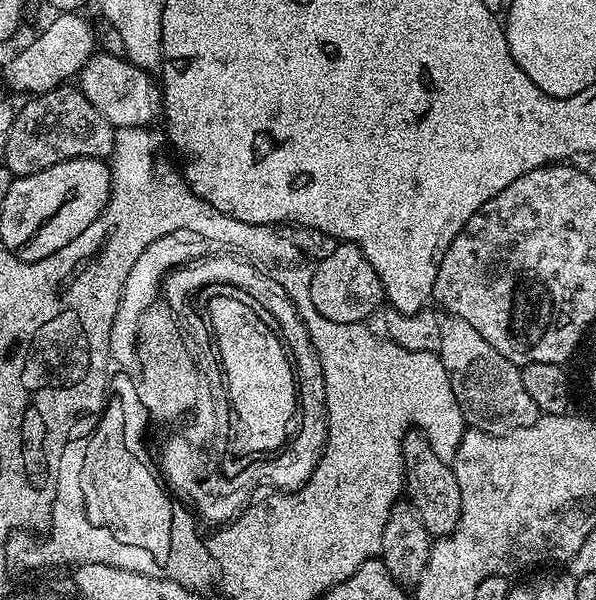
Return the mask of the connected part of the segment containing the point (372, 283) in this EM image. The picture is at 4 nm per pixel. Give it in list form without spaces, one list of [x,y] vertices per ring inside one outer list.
[[[341,242],[327,256],[327,260],[316,263],[313,266],[313,275],[309,287],[308,305],[313,305],[313,310],[317,314],[322,314],[329,322],[342,322],[349,326],[352,322],[361,322],[364,318],[369,318],[377,309],[381,302],[386,301],[385,289],[367,256],[352,242]]]

